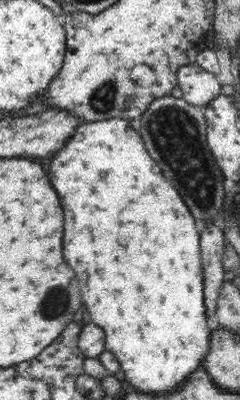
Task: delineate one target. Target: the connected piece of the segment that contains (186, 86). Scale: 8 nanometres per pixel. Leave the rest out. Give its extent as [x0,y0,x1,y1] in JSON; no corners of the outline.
[177,62,221,106]

